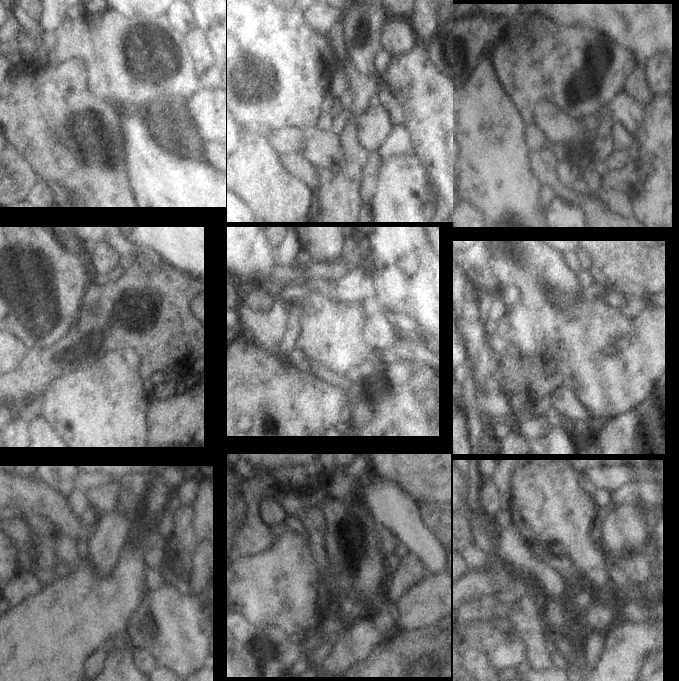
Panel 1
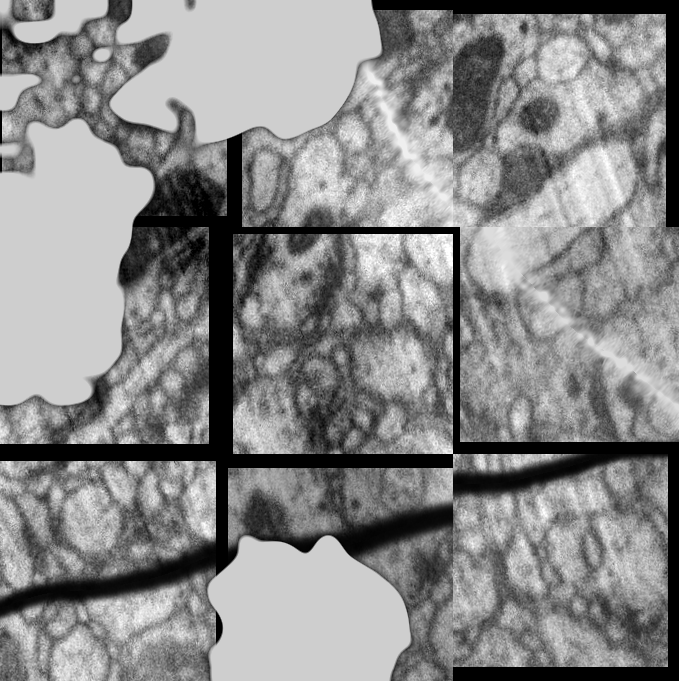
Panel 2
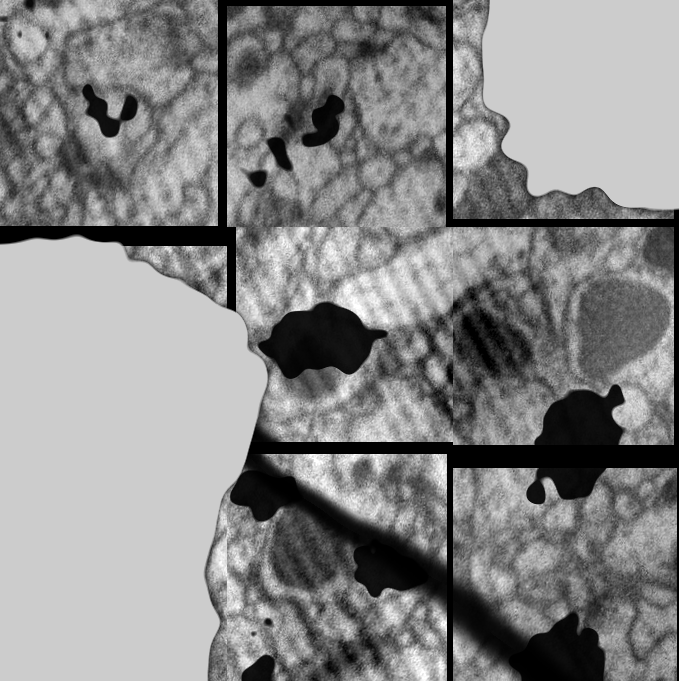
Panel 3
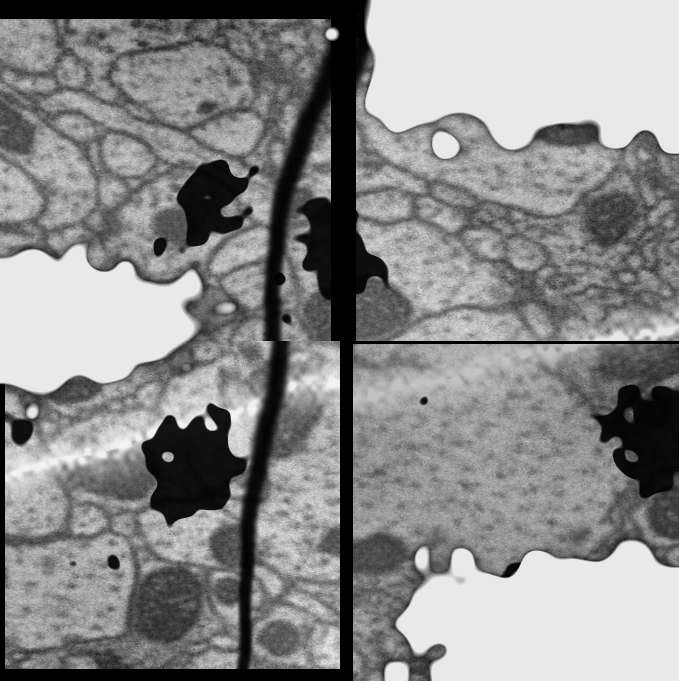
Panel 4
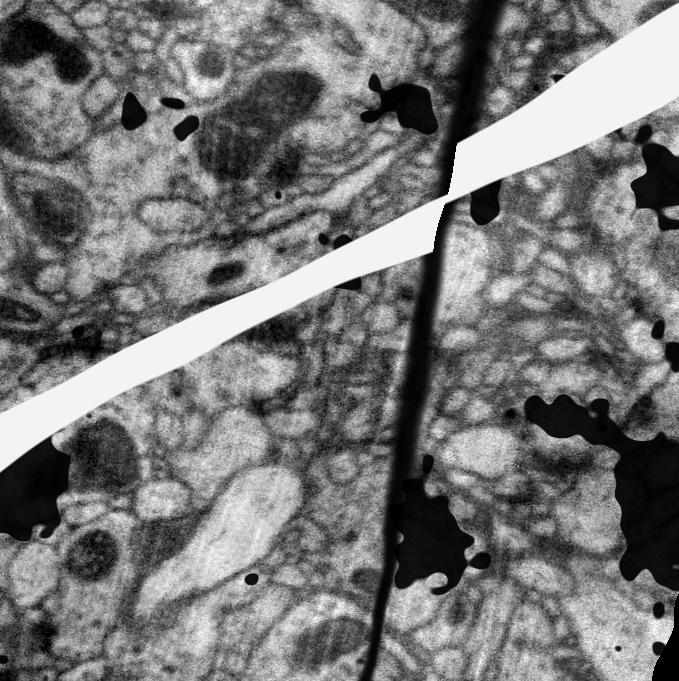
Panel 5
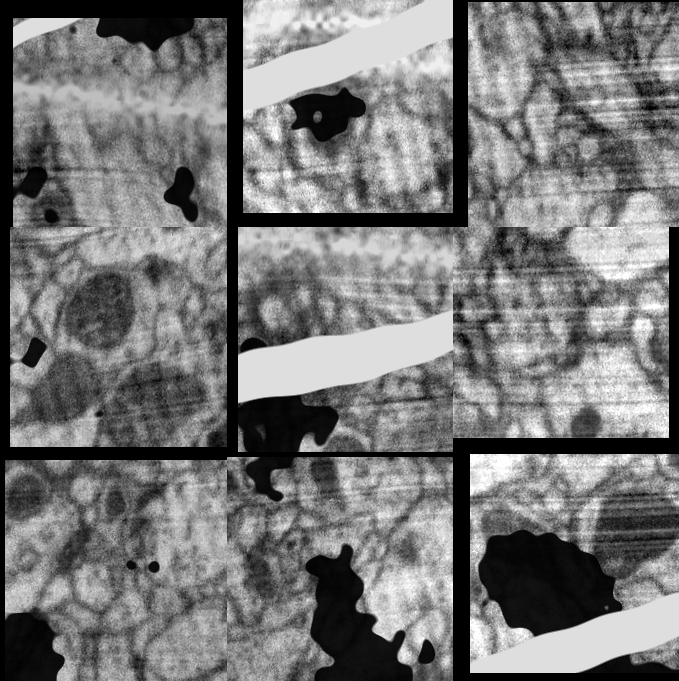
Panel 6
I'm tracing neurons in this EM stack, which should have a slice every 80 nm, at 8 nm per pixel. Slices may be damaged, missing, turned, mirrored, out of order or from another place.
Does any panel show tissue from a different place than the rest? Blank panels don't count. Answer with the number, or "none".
4

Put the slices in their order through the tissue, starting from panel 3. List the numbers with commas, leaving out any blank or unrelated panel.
3, 6, 1, 5, 2

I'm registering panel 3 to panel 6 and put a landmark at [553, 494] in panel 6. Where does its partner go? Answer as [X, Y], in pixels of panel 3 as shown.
[537, 292]

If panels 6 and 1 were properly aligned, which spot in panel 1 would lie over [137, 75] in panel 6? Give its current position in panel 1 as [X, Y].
[60, 475]

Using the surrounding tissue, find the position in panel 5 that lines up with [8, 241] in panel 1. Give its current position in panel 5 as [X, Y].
[272, 664]

